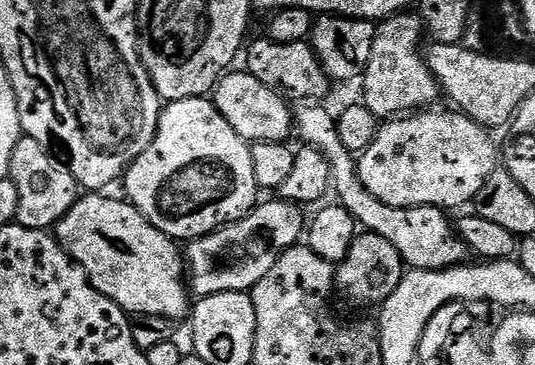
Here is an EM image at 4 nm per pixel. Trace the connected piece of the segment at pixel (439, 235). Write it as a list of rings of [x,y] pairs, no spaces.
[[[309,103],[301,110],[298,108],[295,113],[295,129],[301,137],[306,146],[314,149],[320,149],[321,154],[329,160],[329,171],[331,174],[331,185],[335,190],[337,189],[336,200],[346,209],[351,216],[353,216],[358,226],[362,230],[379,235],[383,239],[387,239],[387,243],[391,243],[395,247],[395,251],[399,251],[402,261],[410,270],[414,269],[432,269],[442,270],[448,269],[454,265],[460,265],[466,260],[467,246],[461,240],[454,222],[449,222],[450,214],[444,209],[435,207],[434,205],[416,205],[415,207],[391,207],[387,203],[383,203],[379,199],[375,199],[375,195],[371,195],[371,191],[367,191],[363,187],[363,183],[357,178],[357,163],[354,154],[348,153],[343,147],[343,143],[337,134],[337,122],[334,114],[328,113],[325,109],[320,109],[322,106],[317,103]]]

